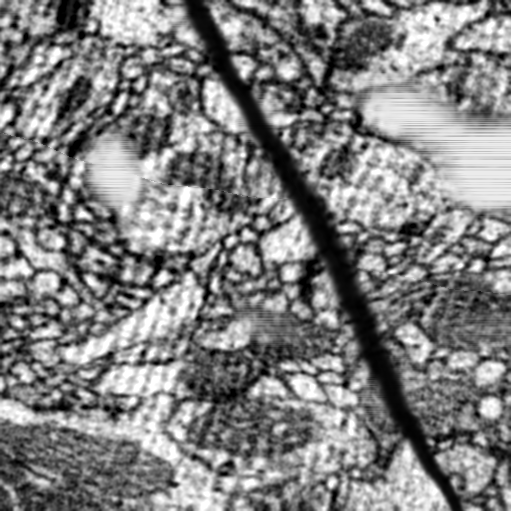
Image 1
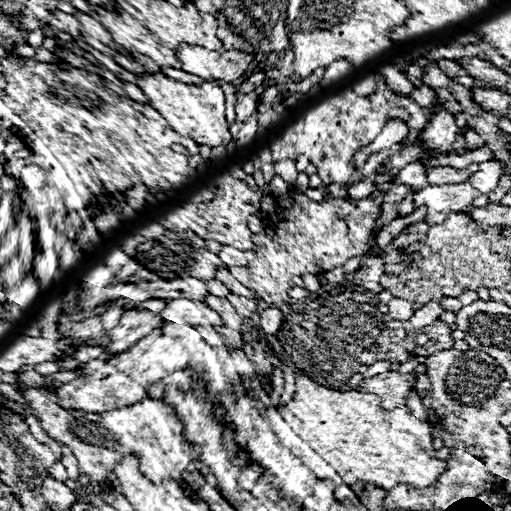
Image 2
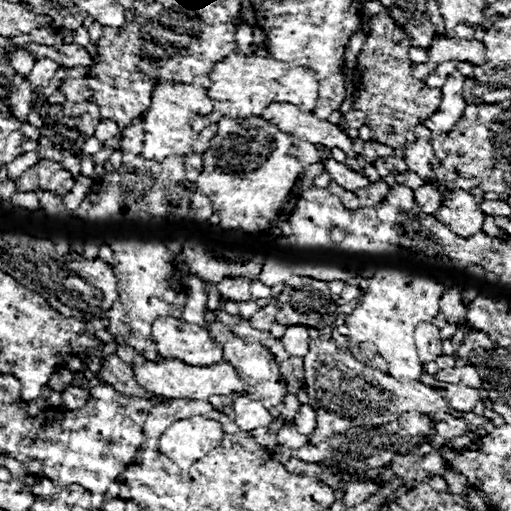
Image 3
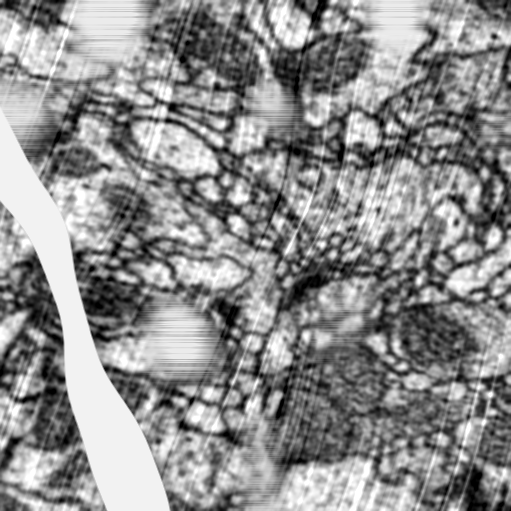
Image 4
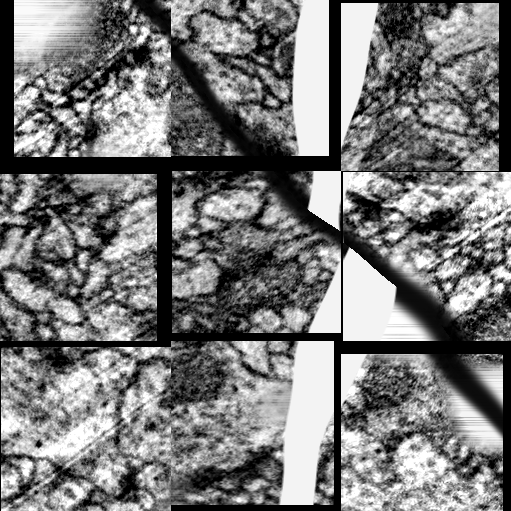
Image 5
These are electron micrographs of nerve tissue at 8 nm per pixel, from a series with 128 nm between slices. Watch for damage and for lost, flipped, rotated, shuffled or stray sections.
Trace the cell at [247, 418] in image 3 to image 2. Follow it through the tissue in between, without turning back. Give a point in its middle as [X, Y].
[181, 312]

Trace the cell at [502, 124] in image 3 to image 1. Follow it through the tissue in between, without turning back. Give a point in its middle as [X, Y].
[490, 87]

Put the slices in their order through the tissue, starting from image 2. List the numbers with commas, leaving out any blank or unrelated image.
2, 4, 1, 5, 3

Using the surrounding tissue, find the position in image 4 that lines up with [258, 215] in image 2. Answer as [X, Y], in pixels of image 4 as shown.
[282, 288]

